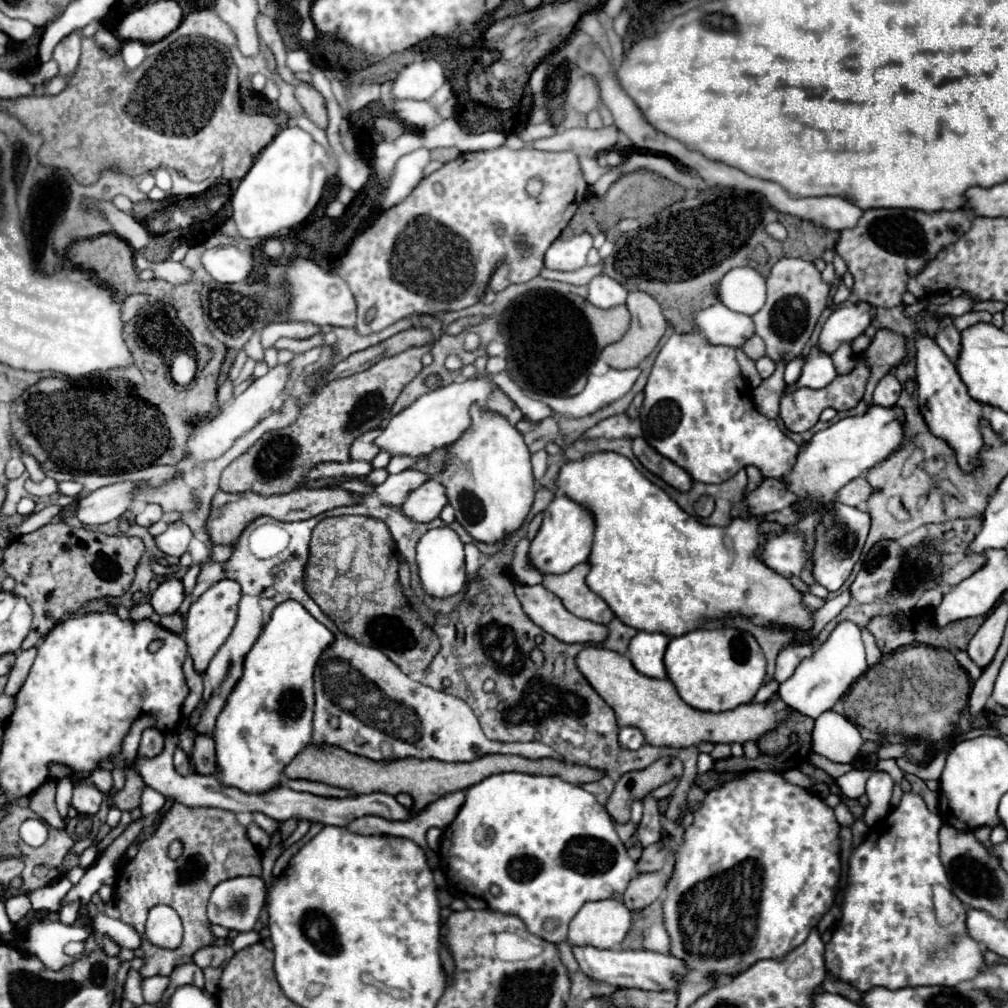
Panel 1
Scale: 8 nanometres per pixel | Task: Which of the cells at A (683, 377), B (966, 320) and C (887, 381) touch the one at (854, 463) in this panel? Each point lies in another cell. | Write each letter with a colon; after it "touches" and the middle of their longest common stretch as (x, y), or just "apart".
A: touches (794, 462)
B: apart
C: touches (883, 405)

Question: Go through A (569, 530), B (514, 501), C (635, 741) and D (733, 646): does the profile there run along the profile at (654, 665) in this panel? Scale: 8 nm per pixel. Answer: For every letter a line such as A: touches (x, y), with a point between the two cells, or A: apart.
A: apart
B: apart
C: apart
D: touches (663, 657)

